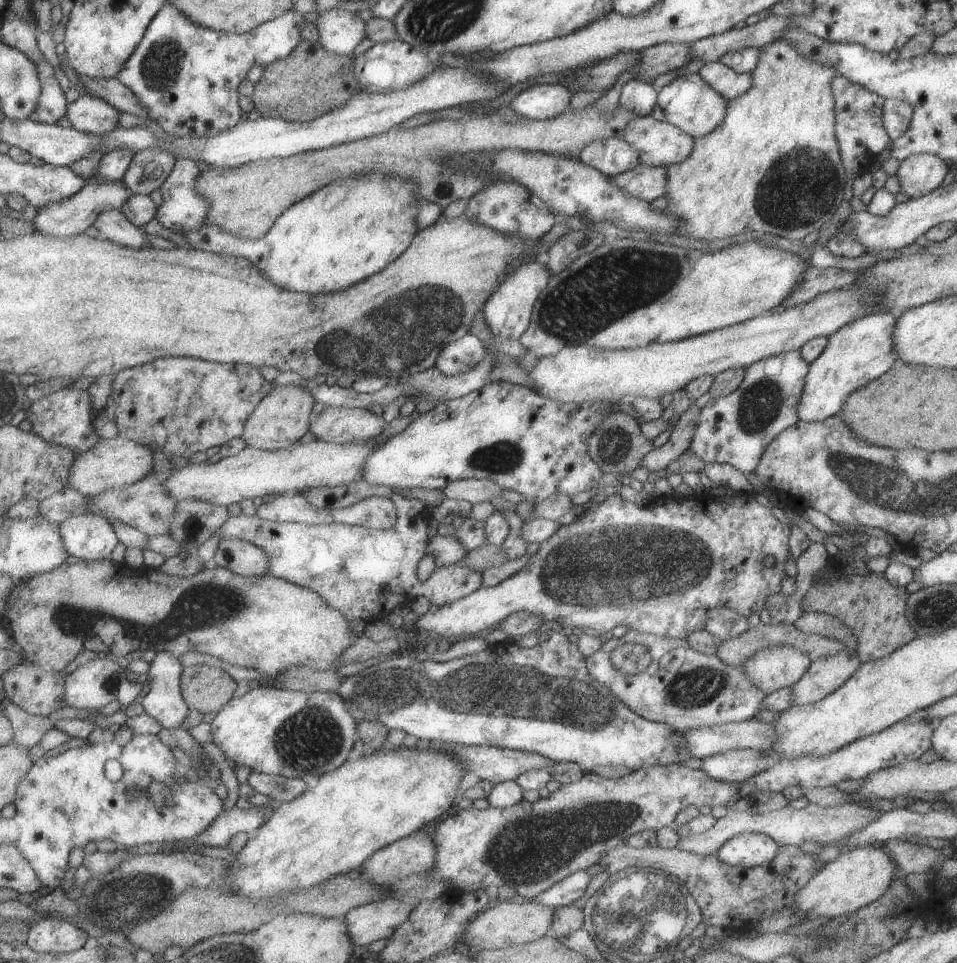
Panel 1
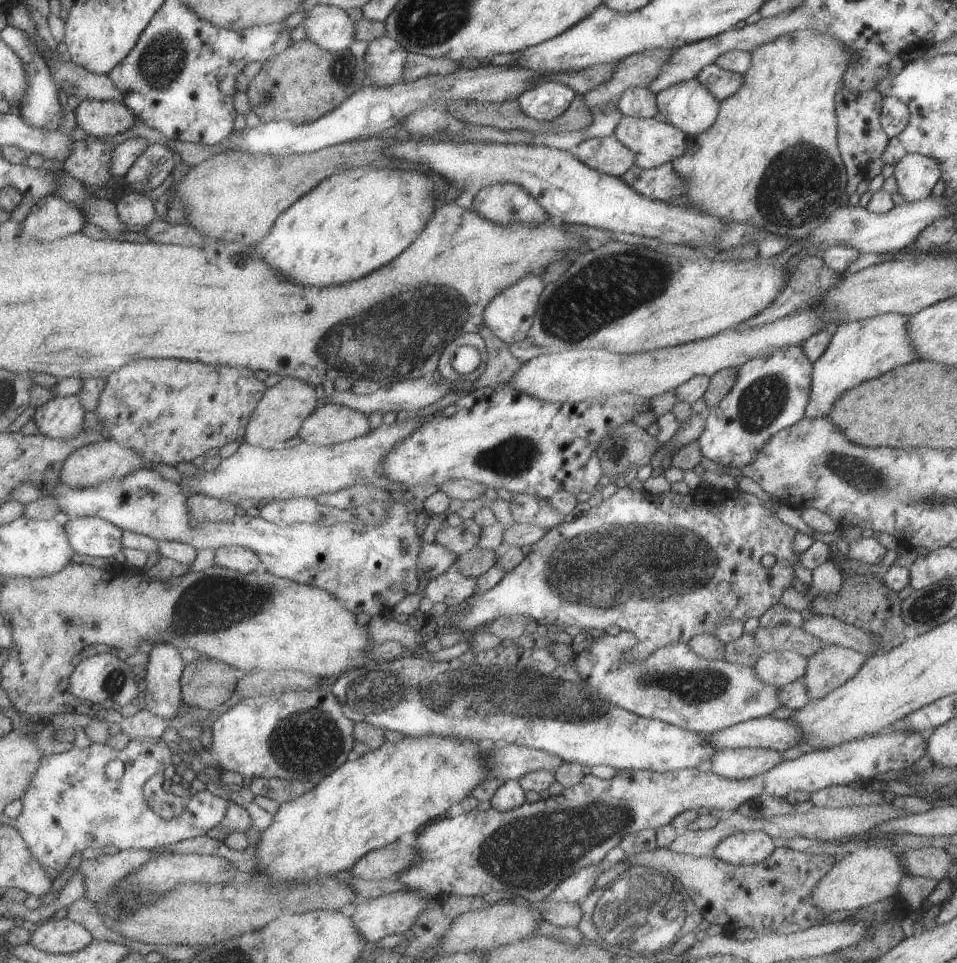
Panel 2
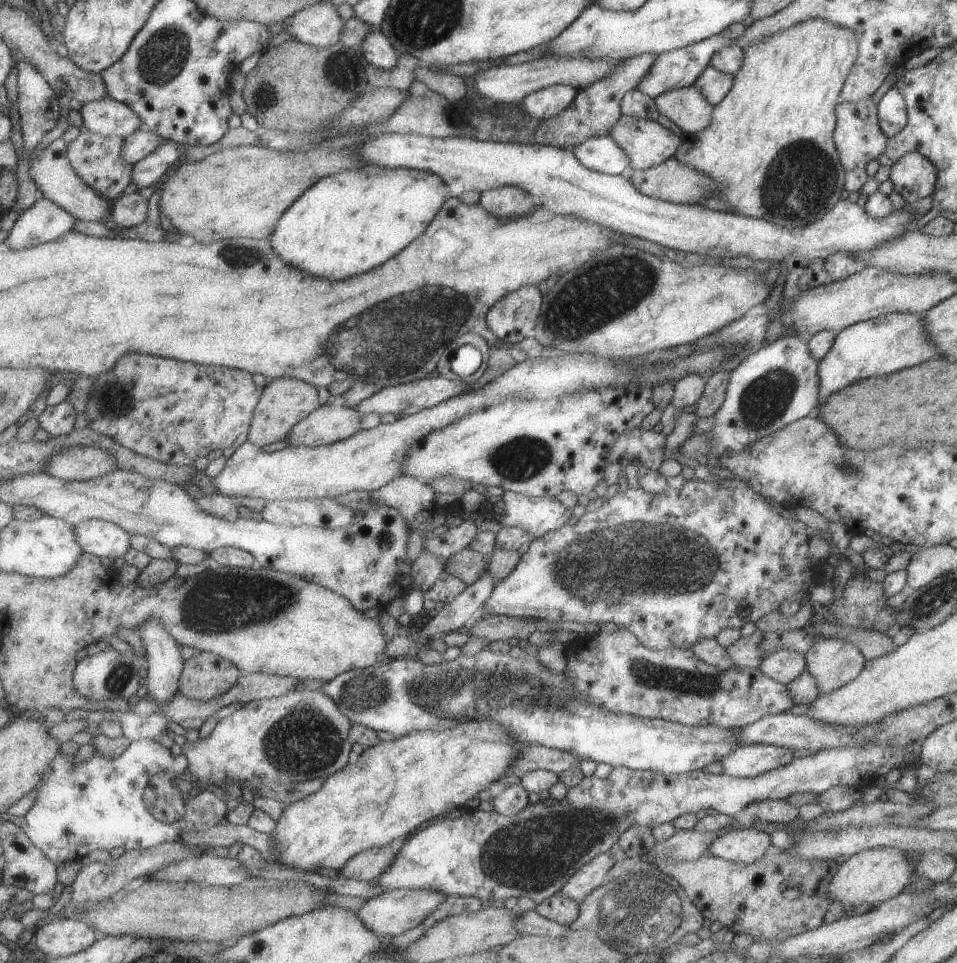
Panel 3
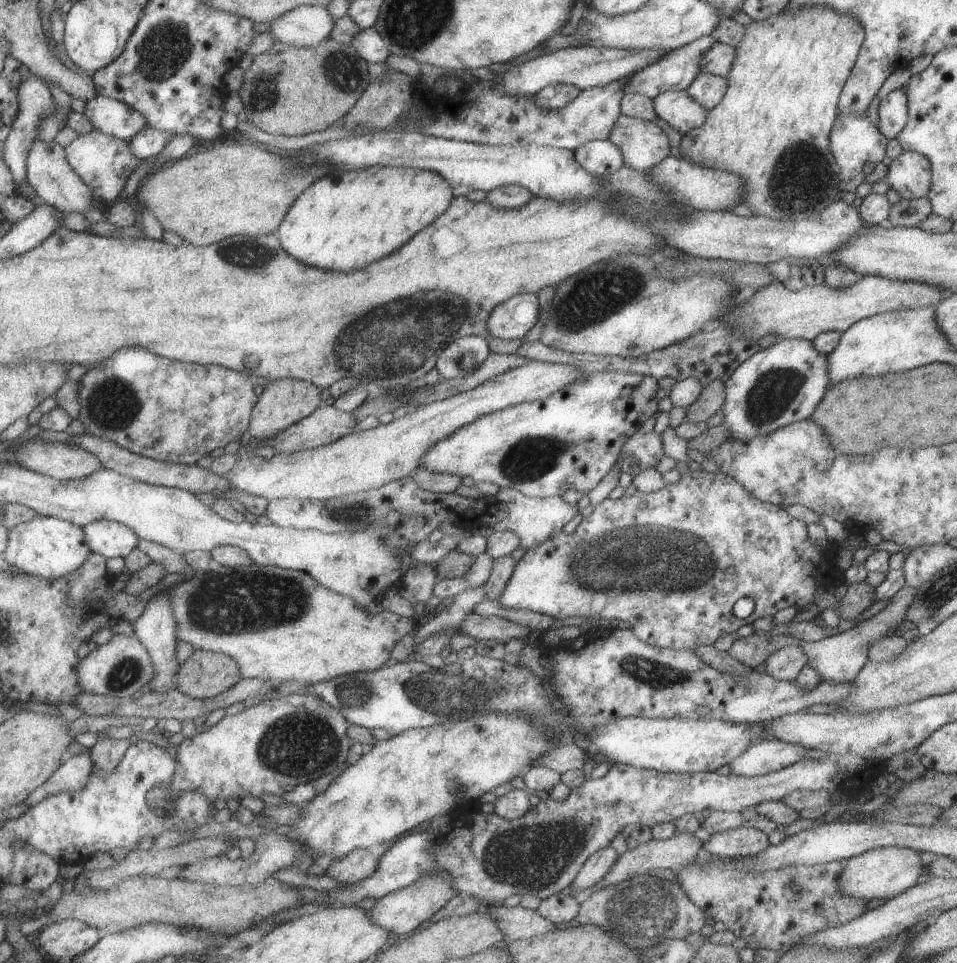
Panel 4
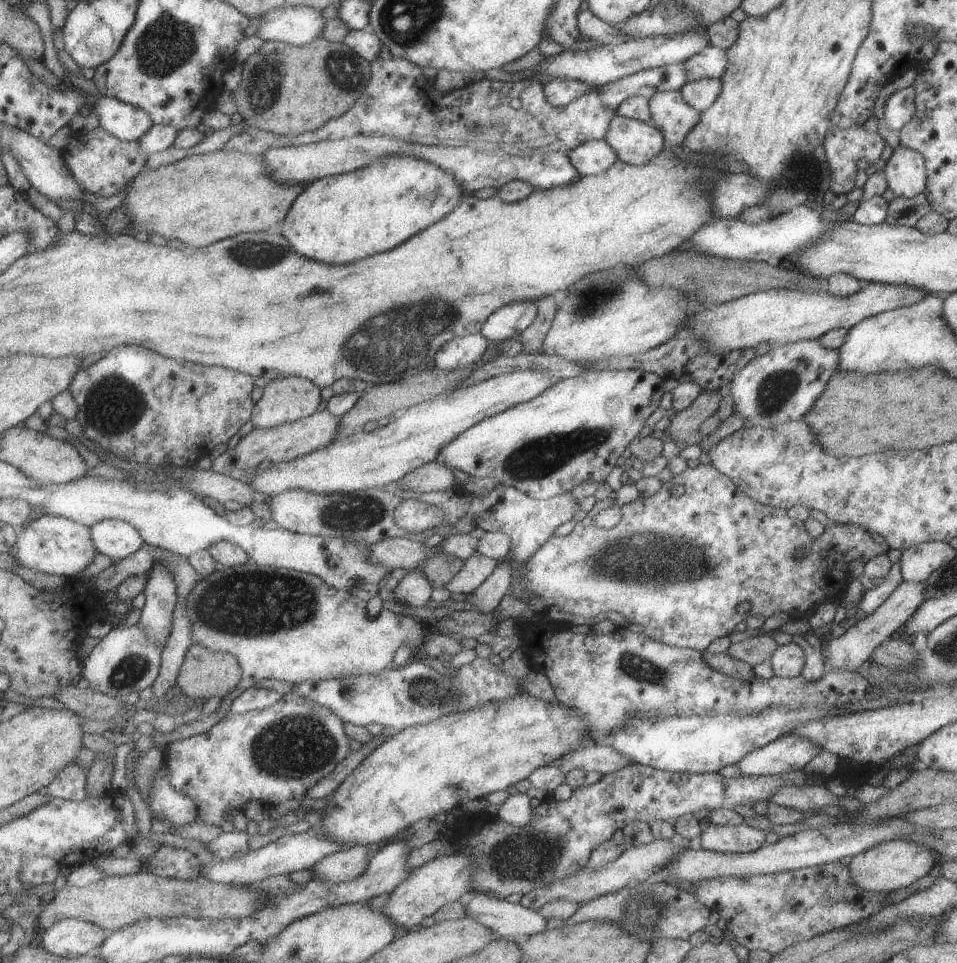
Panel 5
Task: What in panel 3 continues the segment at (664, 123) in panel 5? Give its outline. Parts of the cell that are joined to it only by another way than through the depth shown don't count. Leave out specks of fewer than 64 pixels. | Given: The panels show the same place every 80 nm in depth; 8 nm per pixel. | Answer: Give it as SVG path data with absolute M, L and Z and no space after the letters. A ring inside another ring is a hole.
M693 85L664 92L654 101L657 110L671 120L683 135L703 130L711 120L713 106Z

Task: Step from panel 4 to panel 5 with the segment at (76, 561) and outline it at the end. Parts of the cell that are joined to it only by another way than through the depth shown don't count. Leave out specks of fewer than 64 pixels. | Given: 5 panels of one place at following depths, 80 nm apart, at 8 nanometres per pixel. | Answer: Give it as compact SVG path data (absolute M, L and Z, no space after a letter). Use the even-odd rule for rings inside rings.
M44 514L41 518L21 527L16 545L11 550L18 564L66 578L77 577L83 573L98 553L92 537L92 527L67 517L49 514Z

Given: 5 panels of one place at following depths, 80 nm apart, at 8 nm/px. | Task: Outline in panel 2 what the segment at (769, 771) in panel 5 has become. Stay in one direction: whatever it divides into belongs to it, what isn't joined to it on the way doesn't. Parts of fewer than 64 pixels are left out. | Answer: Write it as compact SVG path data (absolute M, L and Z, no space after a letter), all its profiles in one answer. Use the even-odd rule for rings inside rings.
M749 747L718 750L709 759L711 773L733 780L763 774L784 761L780 751Z

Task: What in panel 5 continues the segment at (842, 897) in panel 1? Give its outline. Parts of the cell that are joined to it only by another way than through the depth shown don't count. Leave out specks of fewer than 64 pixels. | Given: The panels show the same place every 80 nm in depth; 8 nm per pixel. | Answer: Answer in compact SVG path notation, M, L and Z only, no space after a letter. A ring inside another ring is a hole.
M894 838L854 854L849 868L855 886L874 893L885 893L909 886L919 877L928 874L938 860L939 857L930 848L915 841Z

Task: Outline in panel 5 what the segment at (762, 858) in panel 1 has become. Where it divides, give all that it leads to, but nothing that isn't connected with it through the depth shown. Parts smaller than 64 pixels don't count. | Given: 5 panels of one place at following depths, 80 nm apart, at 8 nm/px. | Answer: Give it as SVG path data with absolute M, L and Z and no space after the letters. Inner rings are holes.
M743 822L740 825L702 824L697 846L708 851L748 853L764 843L766 833Z

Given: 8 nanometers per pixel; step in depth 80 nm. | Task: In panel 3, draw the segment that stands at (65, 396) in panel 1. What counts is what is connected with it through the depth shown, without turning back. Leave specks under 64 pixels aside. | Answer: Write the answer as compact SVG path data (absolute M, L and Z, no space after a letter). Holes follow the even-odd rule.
M64 400L58 405L45 408L37 420L45 431L55 437L68 435L75 430L77 411L69 401Z

